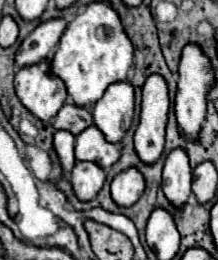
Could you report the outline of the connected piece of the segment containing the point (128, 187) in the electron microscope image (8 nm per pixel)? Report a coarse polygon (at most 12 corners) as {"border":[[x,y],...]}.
{"border":[[130,167],[114,177],[116,205],[132,207],[144,191],[144,177]]}

